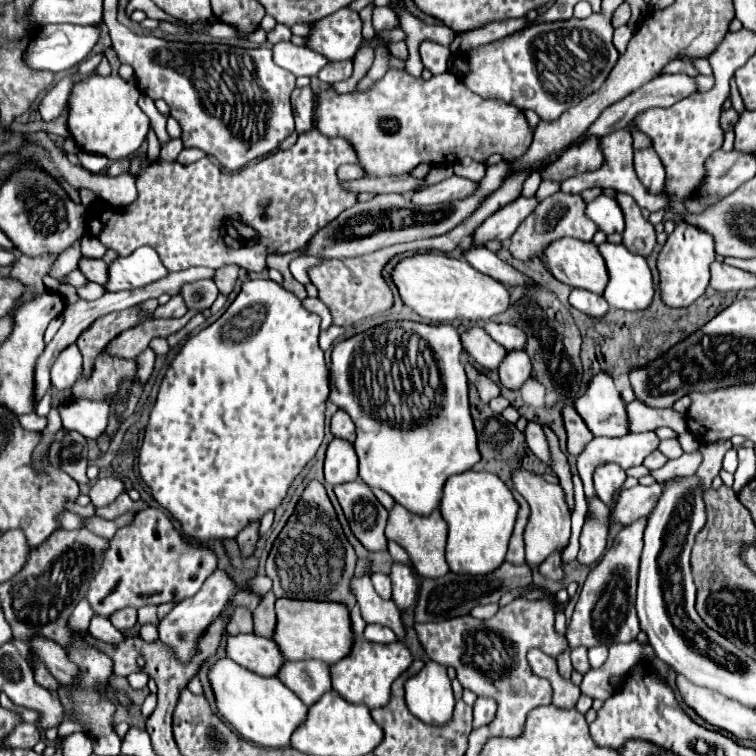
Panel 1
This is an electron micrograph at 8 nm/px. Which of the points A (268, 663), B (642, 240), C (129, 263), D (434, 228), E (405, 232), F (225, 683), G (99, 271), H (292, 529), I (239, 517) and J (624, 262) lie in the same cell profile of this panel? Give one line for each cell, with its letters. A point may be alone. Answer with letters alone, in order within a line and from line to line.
A
B
C
D E
F
G
H
I
J

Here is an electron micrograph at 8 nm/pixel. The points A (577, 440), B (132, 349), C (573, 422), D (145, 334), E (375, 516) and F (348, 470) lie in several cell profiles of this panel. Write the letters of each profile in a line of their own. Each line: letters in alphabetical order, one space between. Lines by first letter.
A C
B D
E
F

